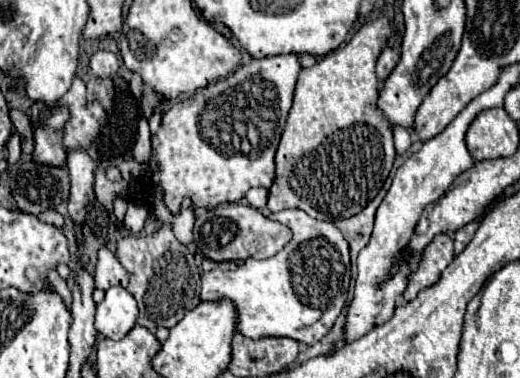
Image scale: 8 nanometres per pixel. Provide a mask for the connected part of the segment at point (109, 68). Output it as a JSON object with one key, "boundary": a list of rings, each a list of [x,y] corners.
{"boundary":[[[97,50],[93,56],[91,56],[91,72],[99,78],[111,78],[117,70],[119,70],[119,60],[113,52],[103,52],[103,50]]]}

